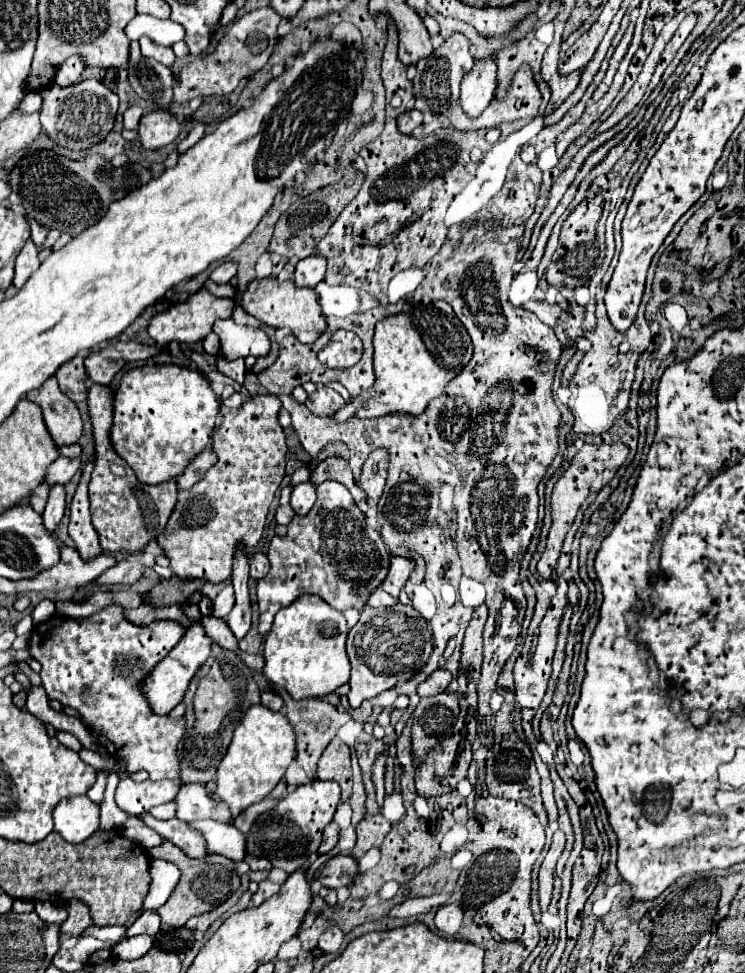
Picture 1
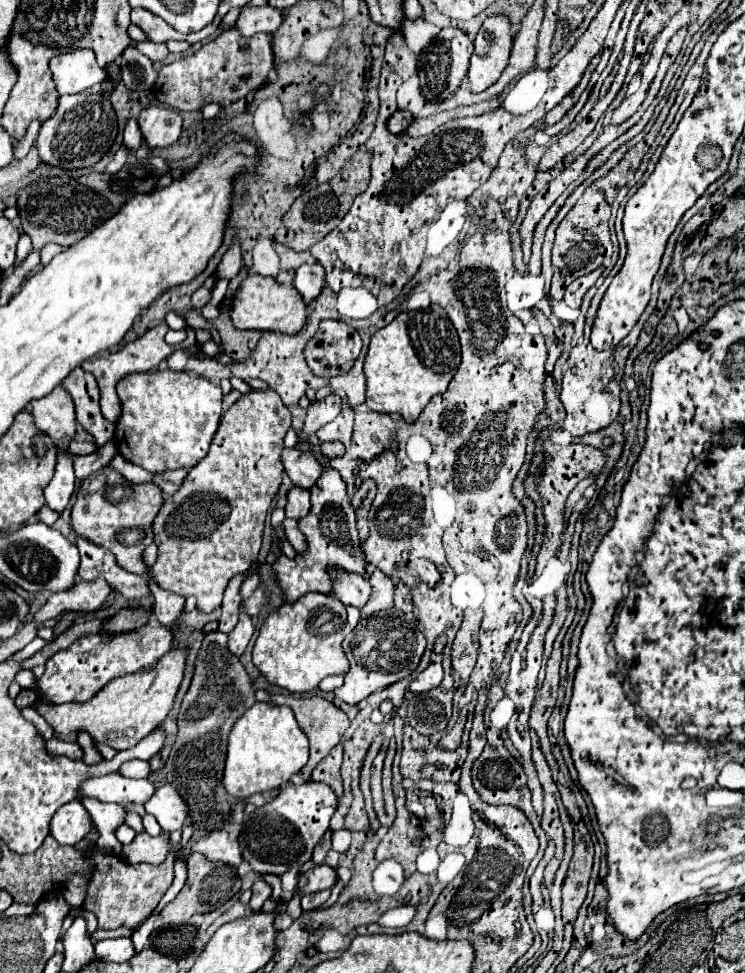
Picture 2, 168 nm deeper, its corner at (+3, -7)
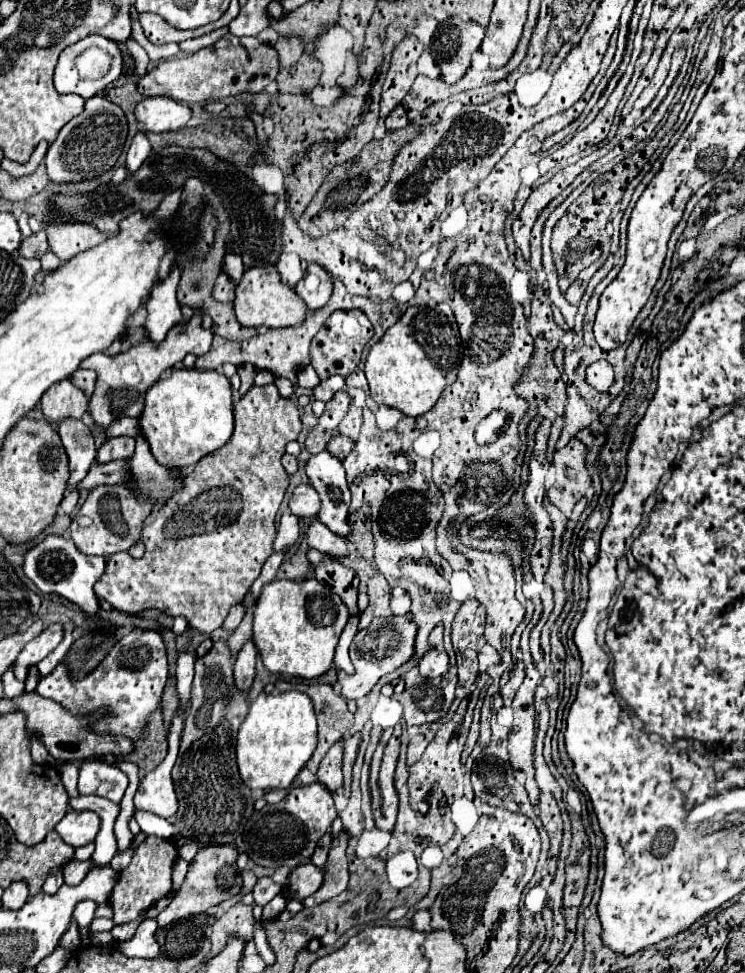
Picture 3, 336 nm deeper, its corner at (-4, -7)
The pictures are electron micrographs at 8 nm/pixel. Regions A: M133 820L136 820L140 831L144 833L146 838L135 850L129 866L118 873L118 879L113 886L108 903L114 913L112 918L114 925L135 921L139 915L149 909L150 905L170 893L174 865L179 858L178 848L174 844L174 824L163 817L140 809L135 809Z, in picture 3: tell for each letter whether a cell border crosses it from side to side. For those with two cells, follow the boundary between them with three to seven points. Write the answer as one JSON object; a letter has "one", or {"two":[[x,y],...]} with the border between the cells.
{"A":{"two":[[146,836],[156,835],[173,839]]}}

